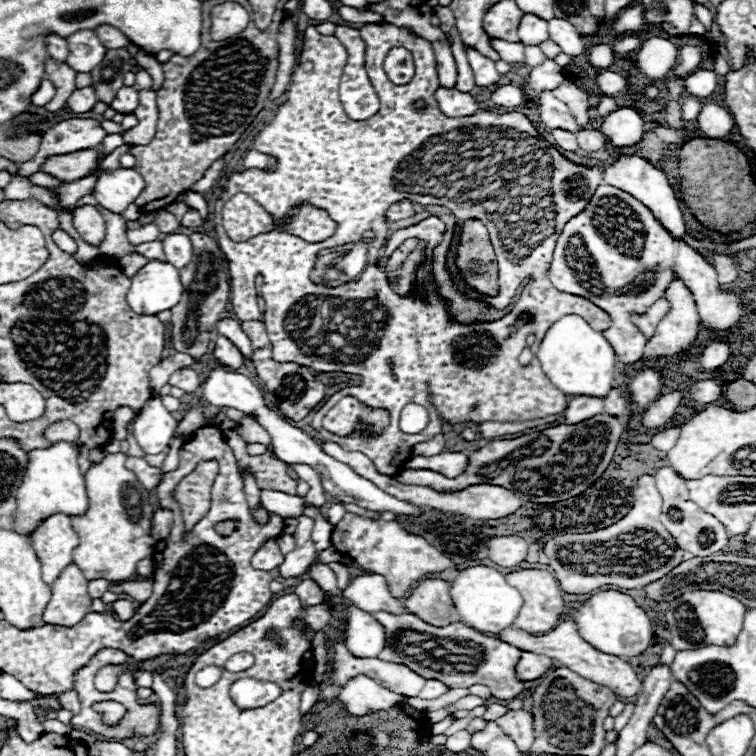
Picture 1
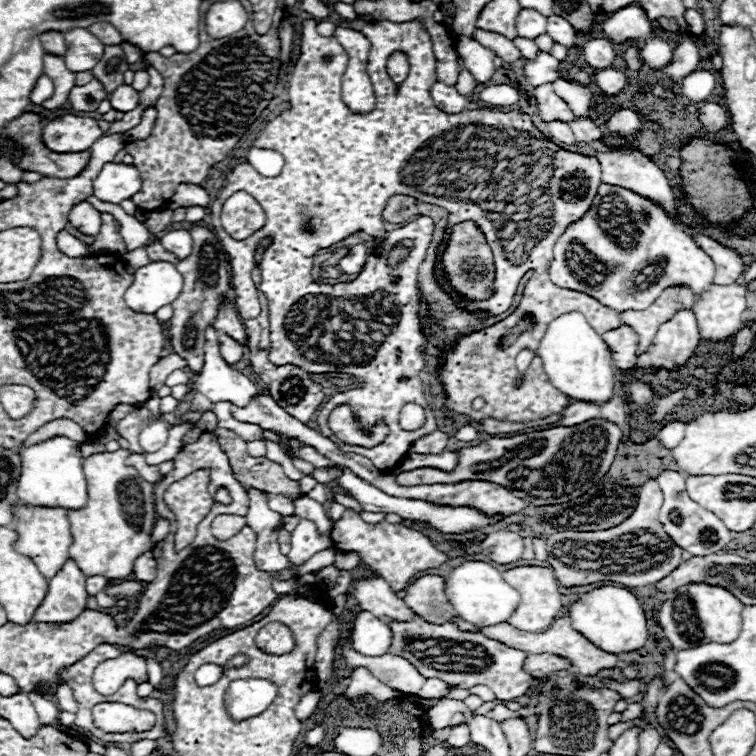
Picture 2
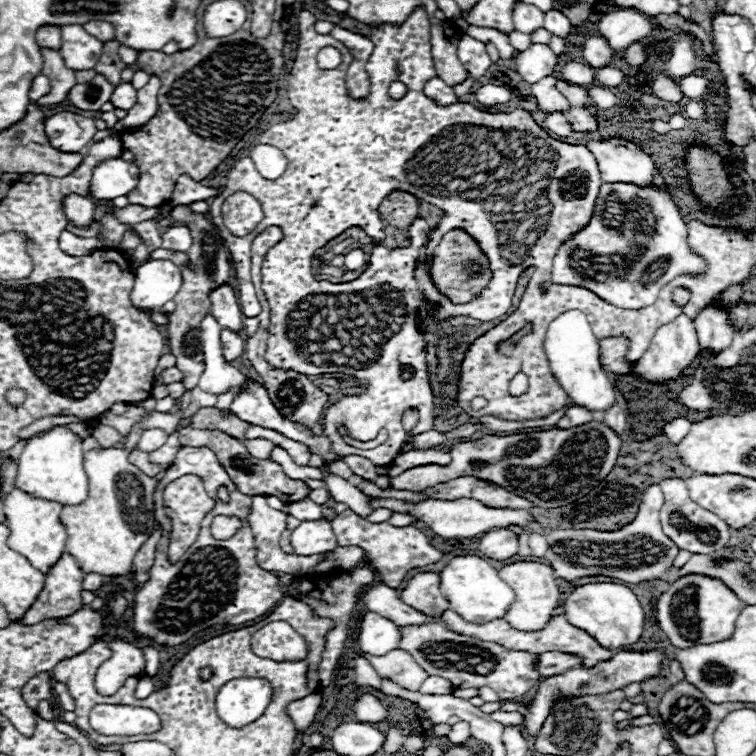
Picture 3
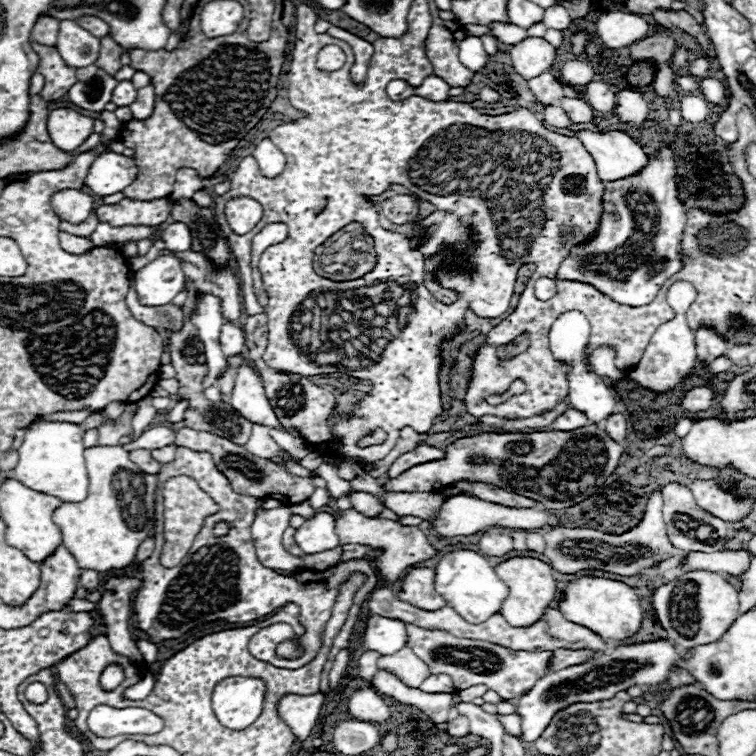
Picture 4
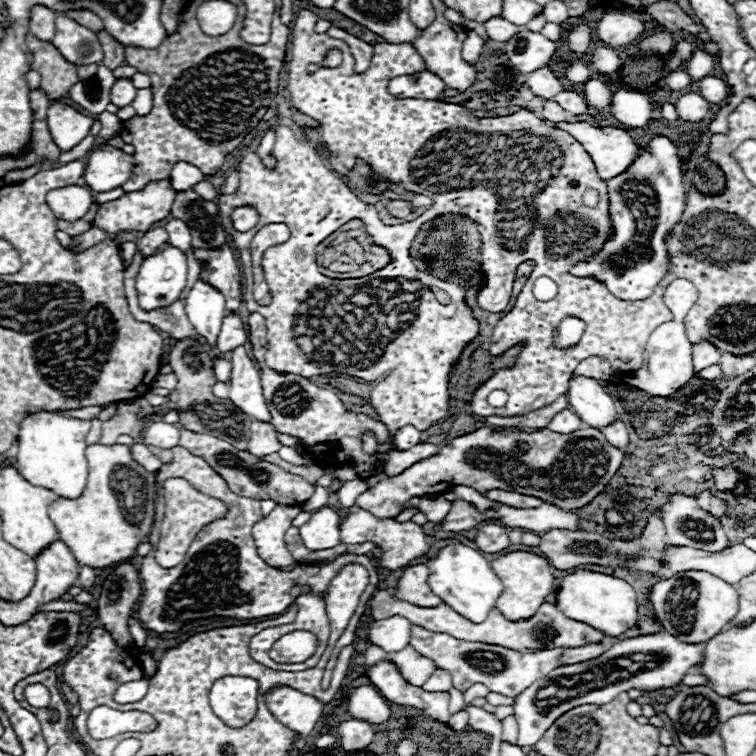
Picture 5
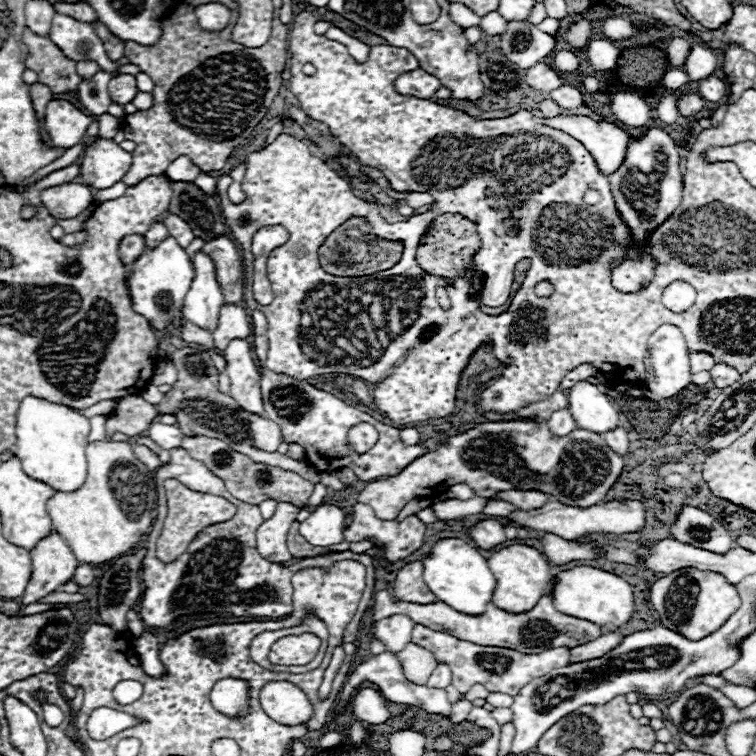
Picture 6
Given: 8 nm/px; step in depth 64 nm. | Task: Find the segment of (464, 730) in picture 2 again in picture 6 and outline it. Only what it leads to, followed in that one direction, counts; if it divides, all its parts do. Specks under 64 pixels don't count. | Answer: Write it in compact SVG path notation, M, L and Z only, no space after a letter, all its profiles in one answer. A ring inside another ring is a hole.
M460 700L460 702L456 702L454 706L452 706L452 712L450 712L450 720L454 722L454 724L460 724L460 722L464 722L466 718L468 718L468 712L470 712L470 708L472 708L472 704L468 702L468 700Z

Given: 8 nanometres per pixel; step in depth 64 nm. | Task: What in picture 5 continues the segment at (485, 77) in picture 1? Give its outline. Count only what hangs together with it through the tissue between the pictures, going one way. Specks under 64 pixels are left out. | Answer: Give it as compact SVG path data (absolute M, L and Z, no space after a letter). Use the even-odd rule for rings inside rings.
M468 32L468 38L462 44L462 58L468 64L478 64L480 56L482 56L482 48L484 48L482 38L476 32Z

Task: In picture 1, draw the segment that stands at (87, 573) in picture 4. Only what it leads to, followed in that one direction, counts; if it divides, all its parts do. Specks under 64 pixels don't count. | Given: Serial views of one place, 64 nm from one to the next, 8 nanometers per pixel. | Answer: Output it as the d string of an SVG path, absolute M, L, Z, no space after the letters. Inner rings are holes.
M98 578L98 580L88 582L88 592L90 592L92 598L102 598L104 592L108 592L108 590L110 590L110 582L108 582L108 580Z

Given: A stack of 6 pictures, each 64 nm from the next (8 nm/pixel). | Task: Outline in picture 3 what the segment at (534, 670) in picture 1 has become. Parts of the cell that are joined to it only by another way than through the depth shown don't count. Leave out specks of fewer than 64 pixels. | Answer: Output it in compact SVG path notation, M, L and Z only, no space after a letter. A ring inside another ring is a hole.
M544 652L538 656L536 666L538 666L542 678L550 678L550 676L562 674L562 672L566 672L578 664L580 664L580 658L576 658L576 656L568 656L562 652Z

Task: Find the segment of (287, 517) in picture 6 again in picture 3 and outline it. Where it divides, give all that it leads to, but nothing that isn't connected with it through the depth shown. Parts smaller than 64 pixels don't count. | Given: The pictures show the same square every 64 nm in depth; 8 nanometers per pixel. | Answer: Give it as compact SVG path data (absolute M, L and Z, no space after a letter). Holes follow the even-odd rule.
M252 496L252 508L250 508L250 514L248 514L248 524L250 524L252 534L254 534L256 560L258 560L258 566L262 570L268 570L268 572L286 572L286 574L292 574L292 576L304 576L304 574L308 574L310 568L314 568L316 564L324 562L326 554L316 554L316 556L292 556L292 554L284 554L280 550L278 540L280 540L282 530L286 528L286 516L288 514L284 514L280 510L272 510L266 504L266 496Z

